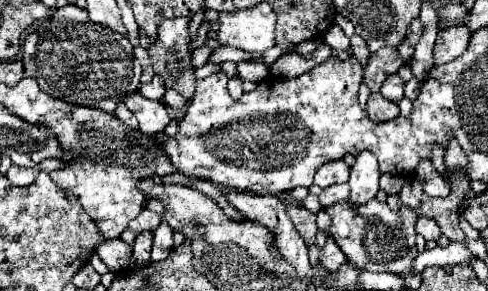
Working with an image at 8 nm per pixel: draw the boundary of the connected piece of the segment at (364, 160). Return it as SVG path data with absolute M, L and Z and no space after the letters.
M361 152L351 168L351 204L367 204L379 192L379 164L371 152Z

